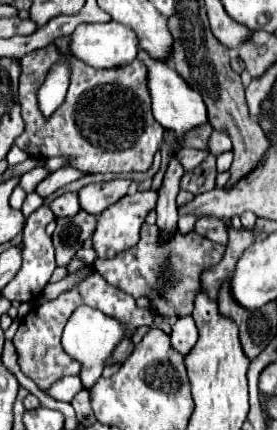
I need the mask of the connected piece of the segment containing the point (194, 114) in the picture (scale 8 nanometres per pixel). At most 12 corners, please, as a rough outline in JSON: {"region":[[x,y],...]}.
{"region":[[139,50],[153,116],[183,132],[207,122],[199,92],[165,60]]}

